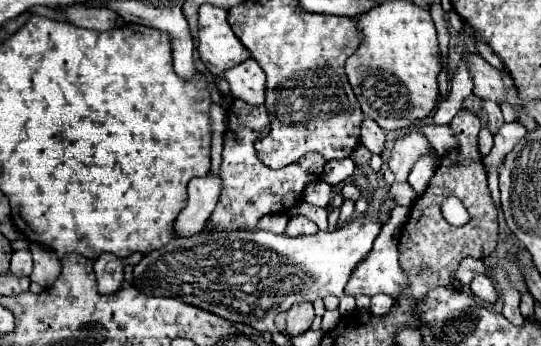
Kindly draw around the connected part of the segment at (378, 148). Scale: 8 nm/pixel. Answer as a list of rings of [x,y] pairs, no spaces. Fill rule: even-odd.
[[[364,118],[362,130],[360,130],[360,142],[362,142],[372,154],[382,154],[382,152],[384,152],[384,144],[386,144],[384,130],[382,130],[380,126],[376,126],[370,118]]]

